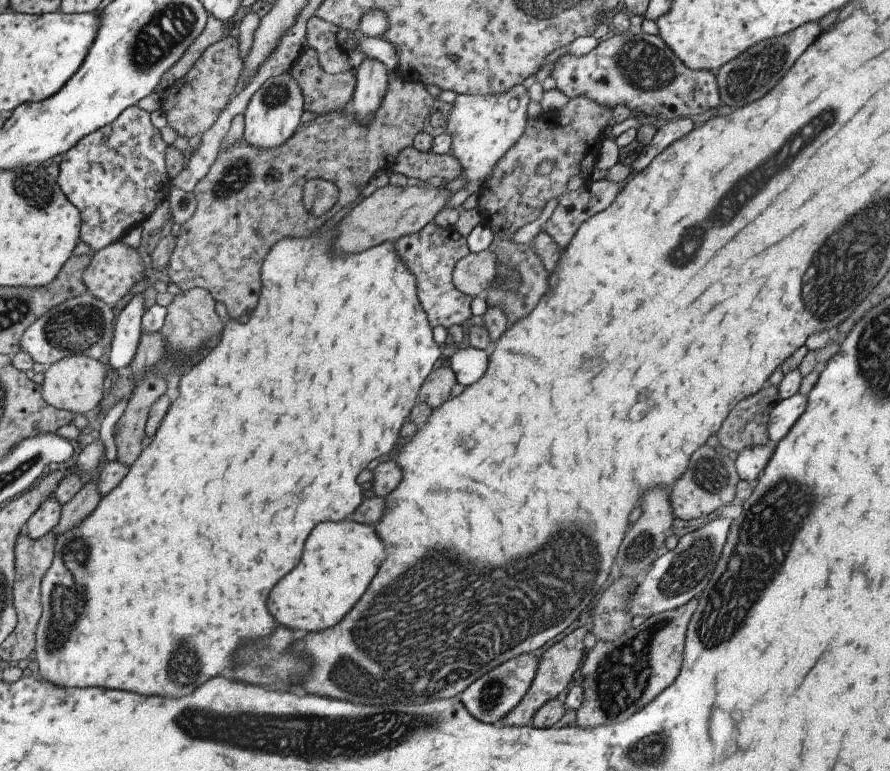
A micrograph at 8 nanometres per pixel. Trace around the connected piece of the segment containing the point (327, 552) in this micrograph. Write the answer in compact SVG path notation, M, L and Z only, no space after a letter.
M353 521L321 522L309 532L299 564L271 588L267 610L275 622L287 628L313 633L327 630L359 600L383 558L383 546L369 525Z

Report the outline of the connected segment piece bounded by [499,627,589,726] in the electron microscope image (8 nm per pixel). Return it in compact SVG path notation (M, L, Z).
M583 627L575 628L571 633L563 637L562 640L549 646L541 657L537 660L537 668L525 694L521 697L516 707L513 707L501 720L499 724L507 726L530 725L531 717L545 704L549 699L561 698L563 690L567 688L571 674L577 670L585 648L583 647L583 636L587 634L587 629Z

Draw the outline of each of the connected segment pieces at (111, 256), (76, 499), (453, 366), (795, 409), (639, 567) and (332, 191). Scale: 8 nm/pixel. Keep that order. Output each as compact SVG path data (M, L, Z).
M117 241L90 255L88 265L81 273L81 280L86 290L105 304L113 306L137 281L144 276L145 264L142 261L142 250L135 250Z
M89 479L76 490L76 493L60 508L60 517L53 536L55 539L68 528L78 525L97 505L100 499L98 480Z
M459 346L449 358L449 368L455 380L463 386L473 384L485 372L488 351Z
M795 393L789 398L777 401L769 411L766 433L768 434L769 443L775 444L782 439L796 418L806 407L806 398L799 393Z
M653 488L653 490L645 492L645 494L643 494L641 510L643 510L645 514L641 514L639 520L625 532L625 538L623 538L623 542L619 544L619 552L617 552L614 562L619 572L611 572L611 574L609 574L609 582L611 582L611 580L615 581L616 579L629 579L630 577L640 578L652 565L652 562L657 558L659 548L663 546L663 541L666 538L665 536L667 536L667 530L669 530L674 517L670 501L665 497L665 494L663 494L663 490Z
M314 177L304 184L302 203L307 212L310 212L313 217L318 217L331 208L337 195L337 187L333 182Z

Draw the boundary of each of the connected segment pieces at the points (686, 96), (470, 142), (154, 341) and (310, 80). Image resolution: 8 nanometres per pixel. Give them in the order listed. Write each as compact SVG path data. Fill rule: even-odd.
M629 31L613 33L613 36L601 40L591 52L583 56L563 55L552 64L548 76L555 80L556 89L567 98L585 97L611 110L614 106L623 105L630 110L631 115L640 116L646 121L673 121L680 117L703 114L720 105L716 78L711 72L705 69L689 70L657 35L642 31L635 35Z
M515 85L505 92L488 95L457 95L451 103L450 111L446 122L445 132L450 138L451 154L459 161L462 174L459 176L465 179L465 187L454 192L445 206L457 208L469 194L479 191L483 182L489 178L494 164L505 154L505 151L523 134L526 127L527 103L529 102L527 91L523 85Z
M157 331L156 333L143 333L136 346L135 354L129 363L131 367L131 377L134 381L134 387L131 394L127 398L126 407L119 419L114 424L113 440L116 444L116 459L124 465L129 466L140 453L141 438L144 436L144 424L150 409L150 406L159 398L166 390L166 380L151 371L153 366L164 356L167 355L166 342L163 335Z
M305 46L300 51L294 64L289 68L289 72L293 74L301 89L304 110L322 115L331 111L341 111L348 107L355 84L354 73L344 72L334 75L326 73L319 66L316 52L311 47Z

